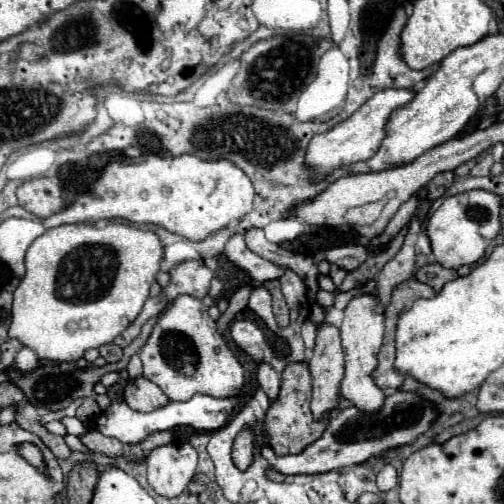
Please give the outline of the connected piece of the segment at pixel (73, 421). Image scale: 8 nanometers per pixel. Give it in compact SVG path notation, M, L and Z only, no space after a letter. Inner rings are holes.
M64 418L62 422L64 422L64 426L68 428L68 434L72 434L72 436L82 436L82 434L86 434L86 426L84 426L78 418Z

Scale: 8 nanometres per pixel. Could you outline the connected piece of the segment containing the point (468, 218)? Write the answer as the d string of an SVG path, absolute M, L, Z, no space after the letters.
M468 190L446 198L440 204L440 208L430 216L426 228L434 260L444 268L476 264L484 256L488 244L500 232L500 210L502 210L500 196L488 190Z

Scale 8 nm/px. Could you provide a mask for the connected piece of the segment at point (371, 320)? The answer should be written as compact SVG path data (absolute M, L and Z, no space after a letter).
M360 294L350 300L348 308L344 310L344 322L340 326L342 332L342 348L346 354L346 376L342 380L342 398L346 398L352 406L358 410L364 410L364 414L376 414L380 406L384 404L384 390L376 386L372 380L372 372L378 366L378 350L382 346L384 338L384 316L374 314L372 308L378 304L378 296L366 296Z

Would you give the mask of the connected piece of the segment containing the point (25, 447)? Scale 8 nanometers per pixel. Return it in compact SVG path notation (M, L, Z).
M24 442L24 444L20 444L18 446L18 454L28 462L28 464L32 464L32 466L36 466L42 474L48 474L46 472L46 464L44 464L44 458L42 458L42 452L38 450L38 446L34 446L34 444L28 444L28 442Z

